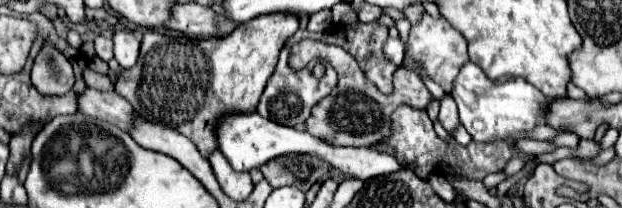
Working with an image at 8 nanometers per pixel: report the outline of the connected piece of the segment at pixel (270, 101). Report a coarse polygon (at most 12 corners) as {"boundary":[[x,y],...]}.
{"boundary":[[290,44],[280,54],[258,114],[282,126],[304,124],[326,94],[312,66],[288,66]]}

